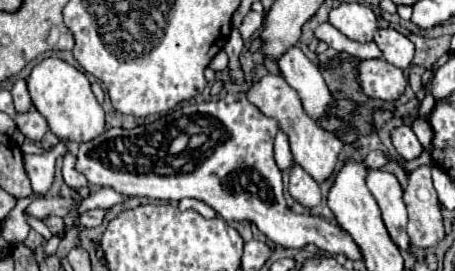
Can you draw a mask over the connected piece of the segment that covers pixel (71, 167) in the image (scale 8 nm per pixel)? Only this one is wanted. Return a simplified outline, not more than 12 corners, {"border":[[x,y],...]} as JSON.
{"border":[[65,155],[63,179],[69,189],[87,185],[85,175],[75,171],[75,157]]}

